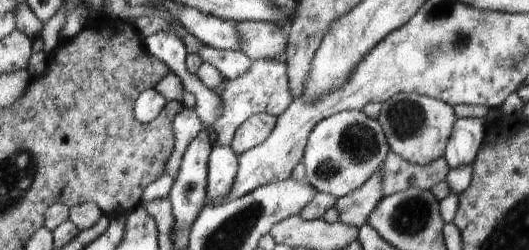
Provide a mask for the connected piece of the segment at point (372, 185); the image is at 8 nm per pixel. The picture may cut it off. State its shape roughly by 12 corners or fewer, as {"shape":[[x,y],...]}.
{"shape":[[378,169],[358,190],[338,198],[345,225],[367,228],[383,197]]}

